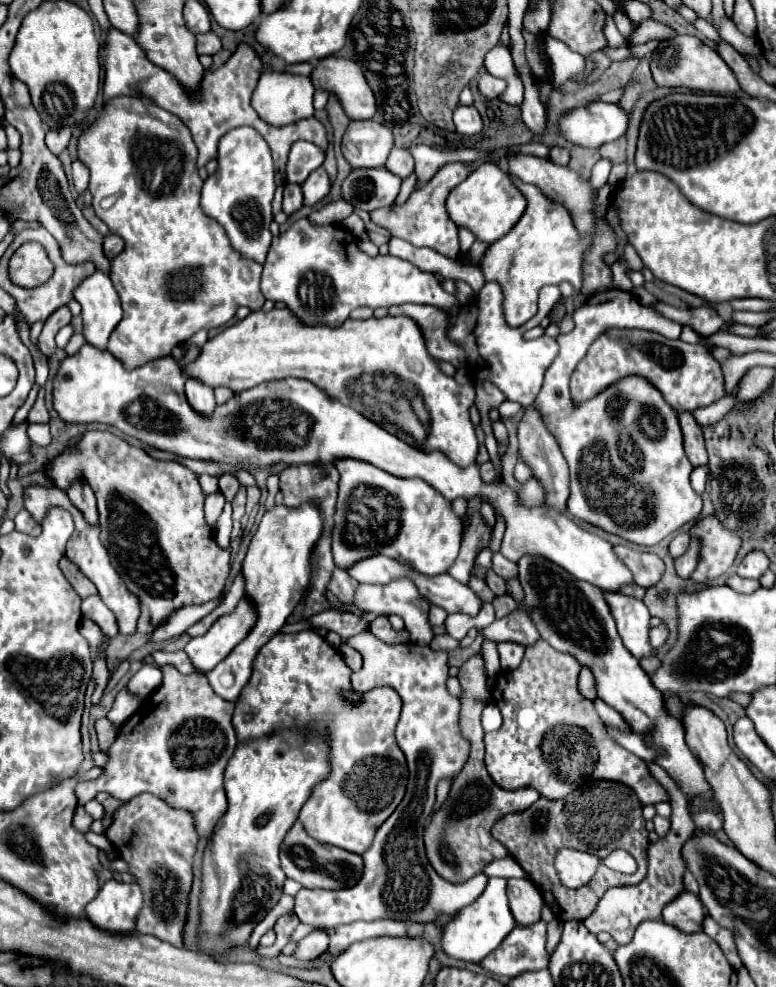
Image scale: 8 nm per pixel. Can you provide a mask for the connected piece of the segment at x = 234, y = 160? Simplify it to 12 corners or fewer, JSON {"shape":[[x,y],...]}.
{"shape":[[252,127],[220,139],[200,207],[244,259],[272,243],[276,179]]}

